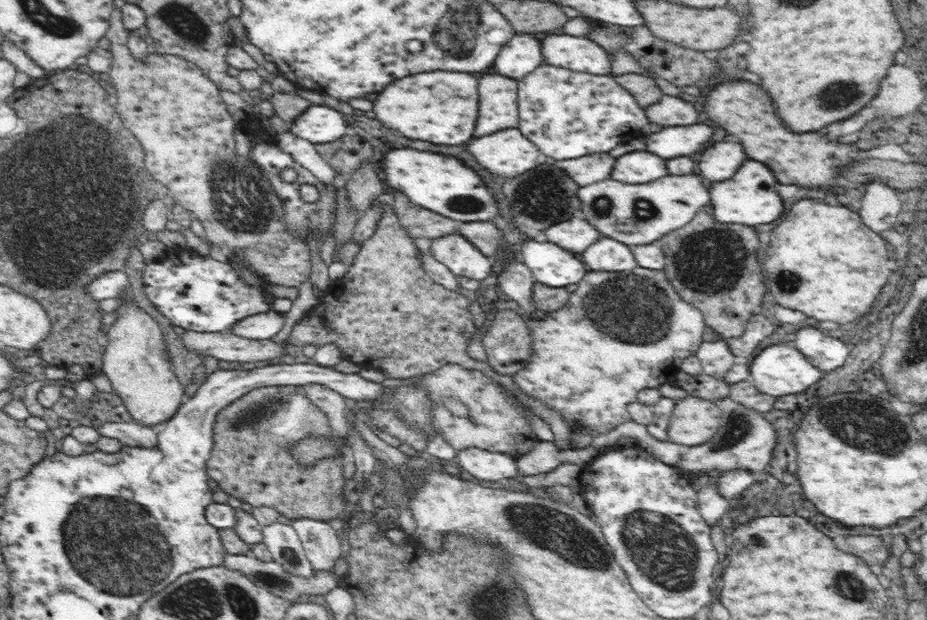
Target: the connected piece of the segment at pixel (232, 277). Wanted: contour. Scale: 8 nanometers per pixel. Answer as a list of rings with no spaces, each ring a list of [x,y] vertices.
[[[186,250],[184,252],[172,252],[172,256],[164,262],[146,264],[142,278],[144,292],[150,302],[171,320],[171,324],[180,326],[185,330],[206,333],[228,331],[242,318],[273,310],[274,295],[246,283],[238,275],[238,269],[234,269],[230,263],[216,261],[210,255],[199,255],[197,252],[190,254]]]

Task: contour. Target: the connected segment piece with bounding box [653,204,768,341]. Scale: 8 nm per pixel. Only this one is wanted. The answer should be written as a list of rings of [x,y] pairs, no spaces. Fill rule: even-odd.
[[[708,204],[688,224],[668,233],[653,242],[664,253],[665,267],[662,269],[668,282],[676,288],[676,292],[702,314],[705,325],[718,333],[719,340],[739,337],[746,328],[752,314],[762,312],[762,298],[766,291],[765,276],[761,268],[761,261],[756,250],[760,250],[760,240],[754,228],[748,226],[732,226],[720,224],[713,216],[712,206]]]

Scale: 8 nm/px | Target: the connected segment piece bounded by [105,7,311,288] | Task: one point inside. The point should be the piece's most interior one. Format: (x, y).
(187, 135)

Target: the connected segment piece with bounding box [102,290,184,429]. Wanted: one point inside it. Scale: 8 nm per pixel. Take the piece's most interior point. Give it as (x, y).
(135, 360)

